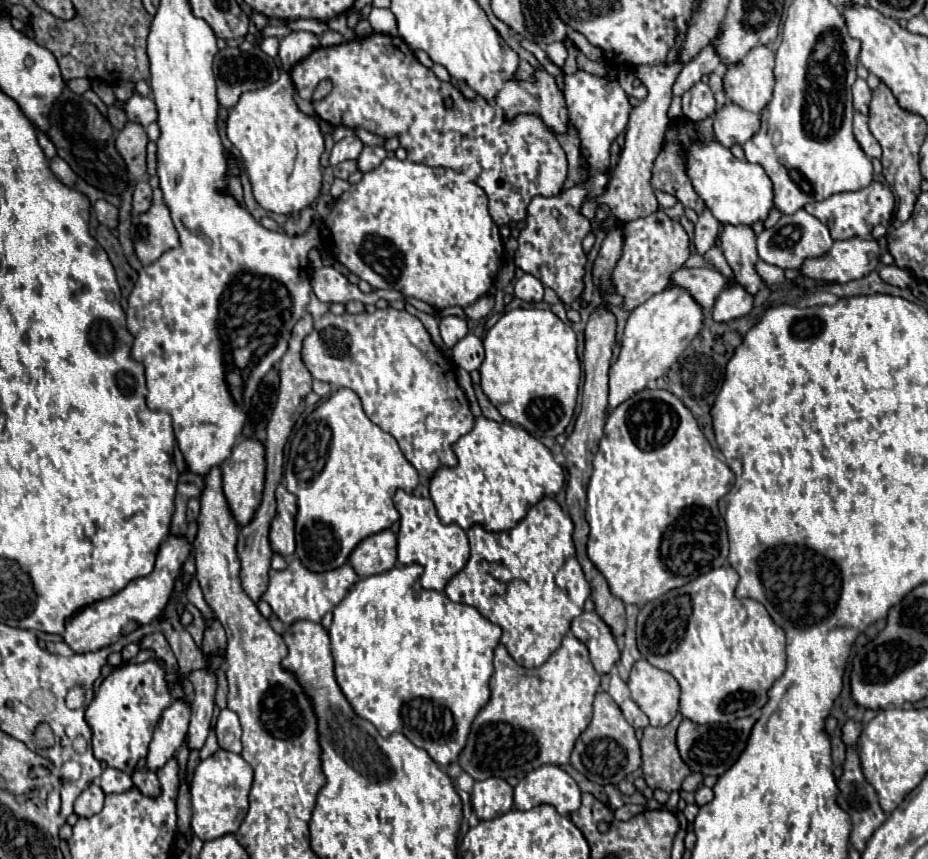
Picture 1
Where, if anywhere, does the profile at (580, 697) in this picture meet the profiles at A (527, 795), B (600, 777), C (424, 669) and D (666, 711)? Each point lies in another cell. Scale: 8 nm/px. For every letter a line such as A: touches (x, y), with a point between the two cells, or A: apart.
A: touches (539, 767)
B: touches (586, 728)
C: touches (486, 702)
D: apart

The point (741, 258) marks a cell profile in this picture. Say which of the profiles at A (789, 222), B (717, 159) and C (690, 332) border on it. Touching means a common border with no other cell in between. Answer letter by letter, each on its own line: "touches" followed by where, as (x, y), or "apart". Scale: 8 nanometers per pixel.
A: touches (756, 248)
B: touches (736, 225)
C: apart

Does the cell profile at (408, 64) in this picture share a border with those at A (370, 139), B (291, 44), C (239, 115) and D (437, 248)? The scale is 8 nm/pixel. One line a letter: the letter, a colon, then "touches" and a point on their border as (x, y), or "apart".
A: touches (371, 132)
B: touches (304, 58)
C: touches (292, 81)
D: touches (466, 177)

